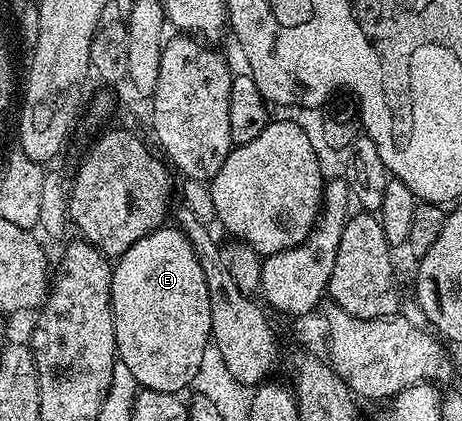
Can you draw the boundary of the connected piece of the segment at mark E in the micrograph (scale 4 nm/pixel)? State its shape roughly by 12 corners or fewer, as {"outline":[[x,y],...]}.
{"outline":[[180,227],[139,238],[111,282],[120,363],[192,385],[211,302]]}

